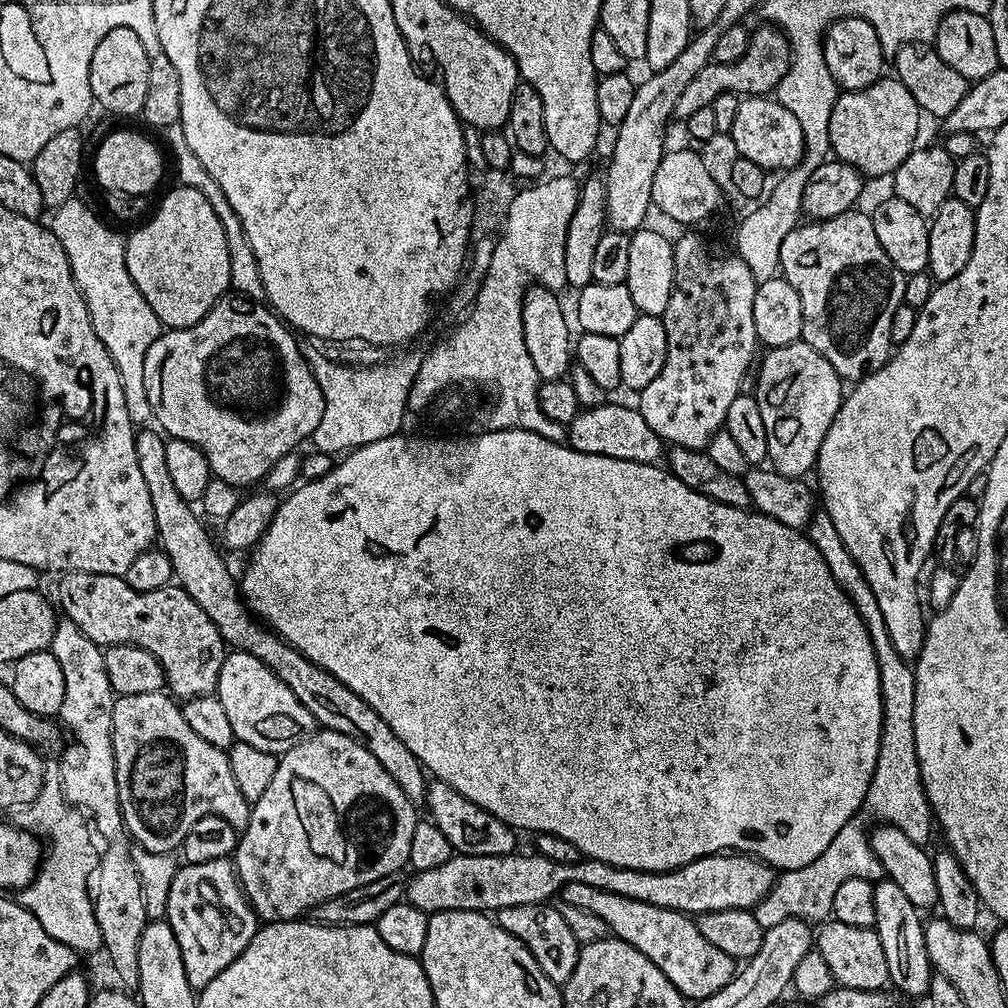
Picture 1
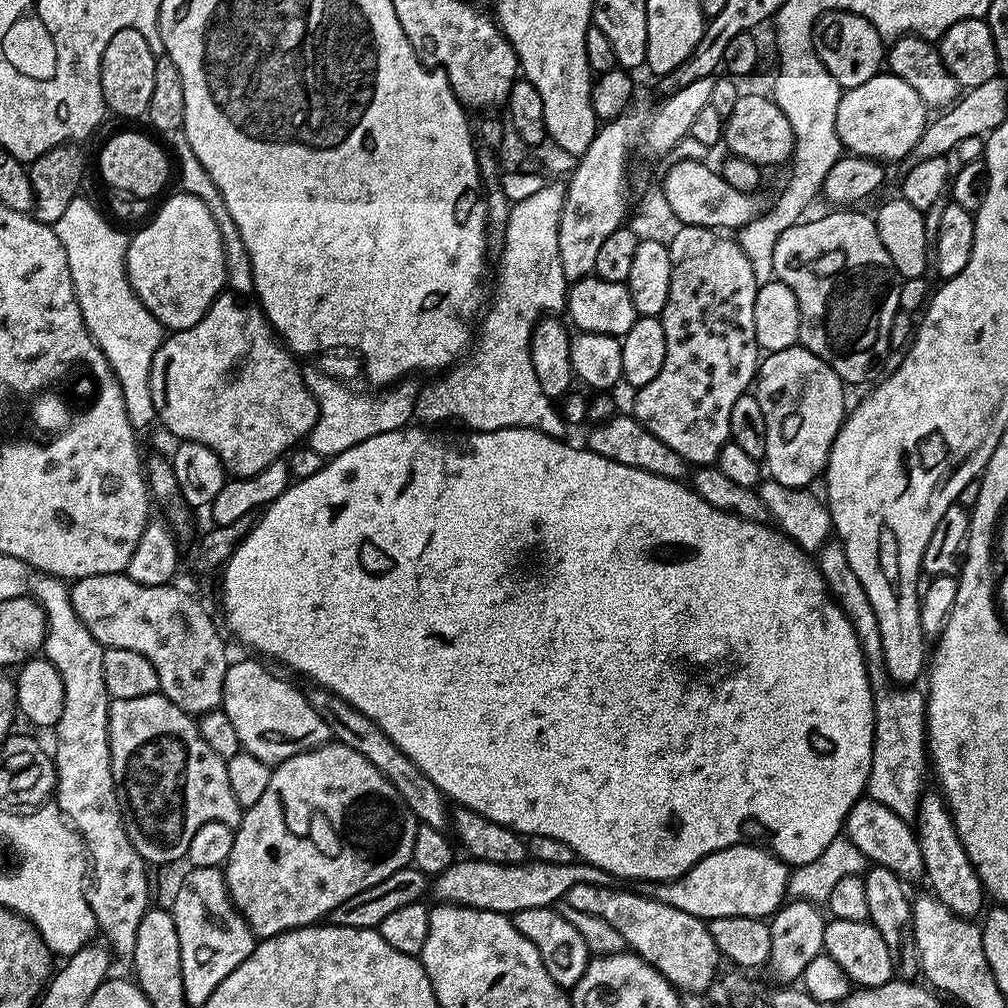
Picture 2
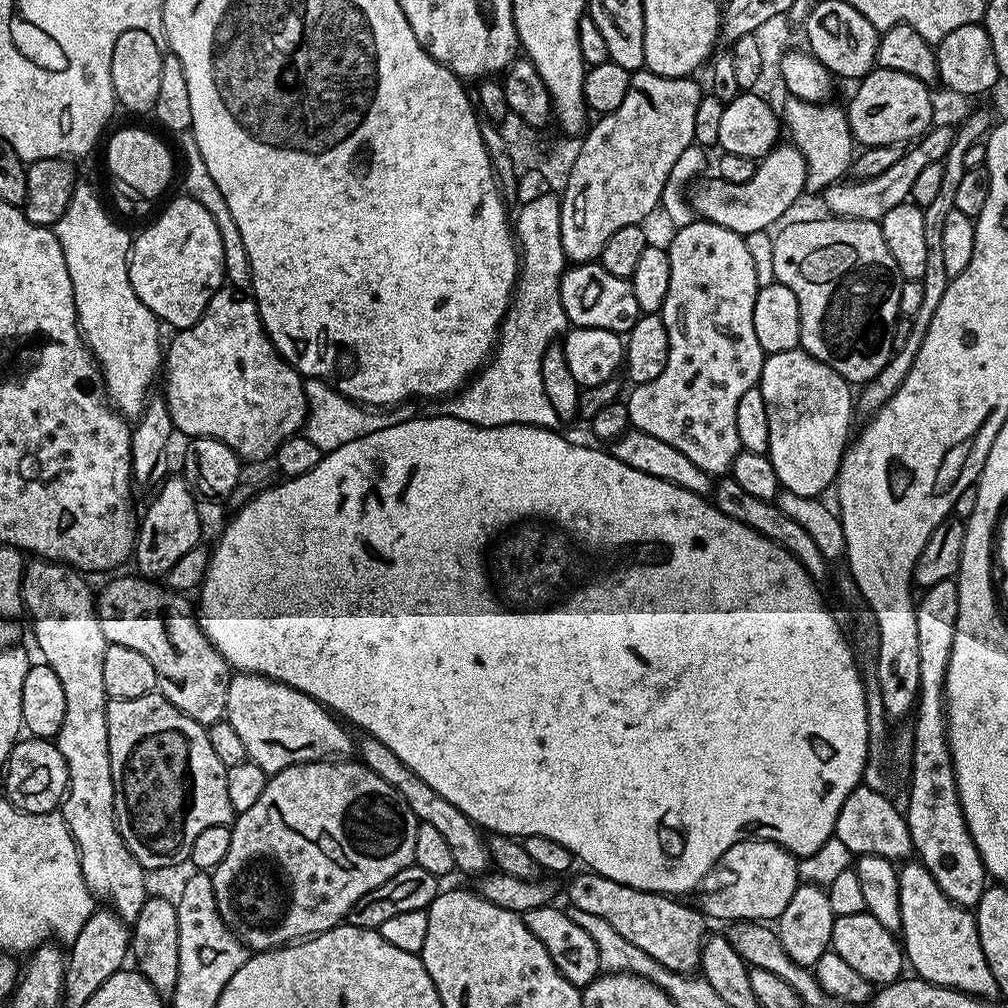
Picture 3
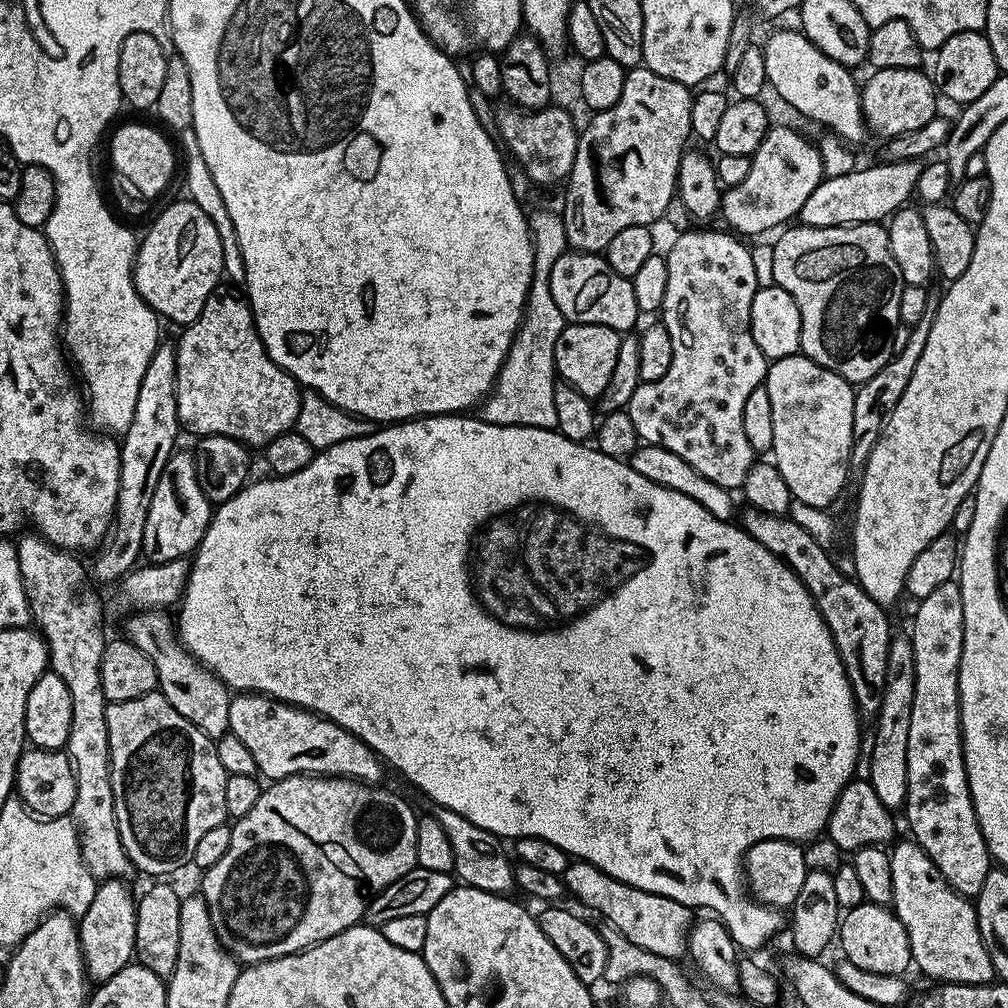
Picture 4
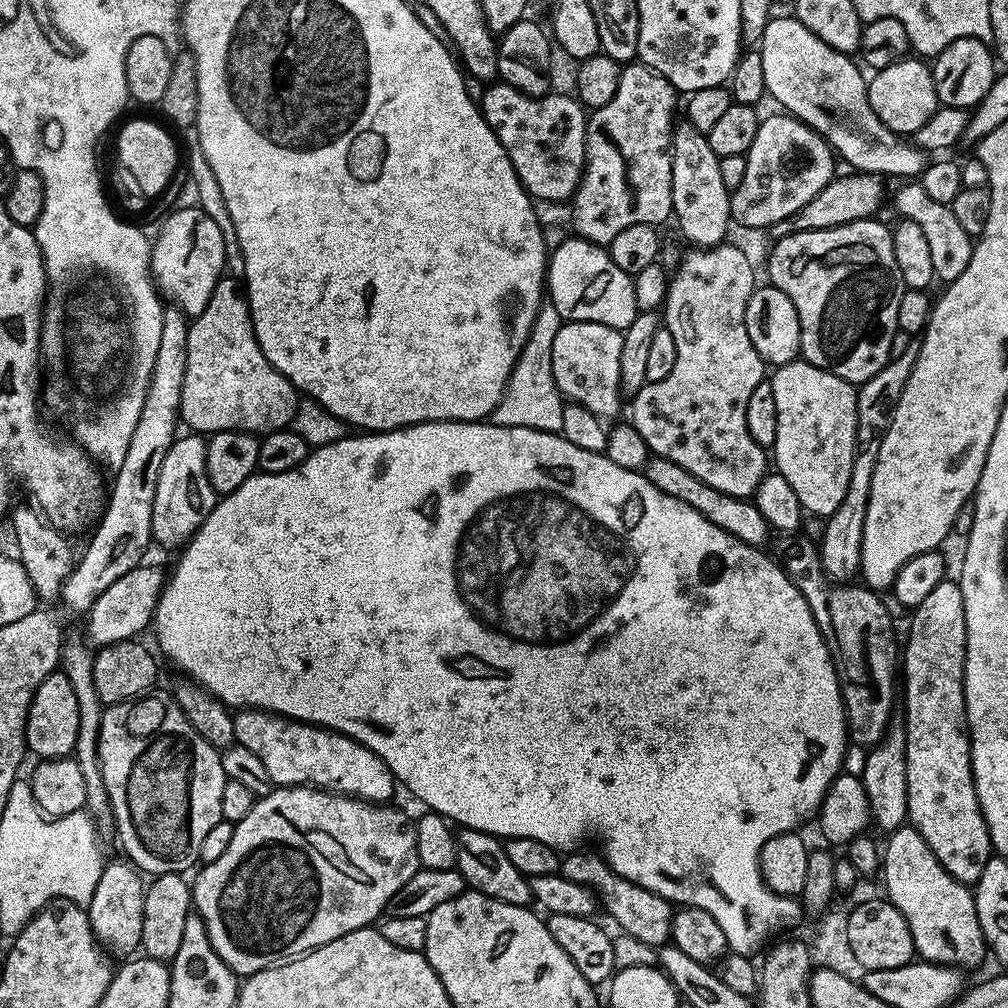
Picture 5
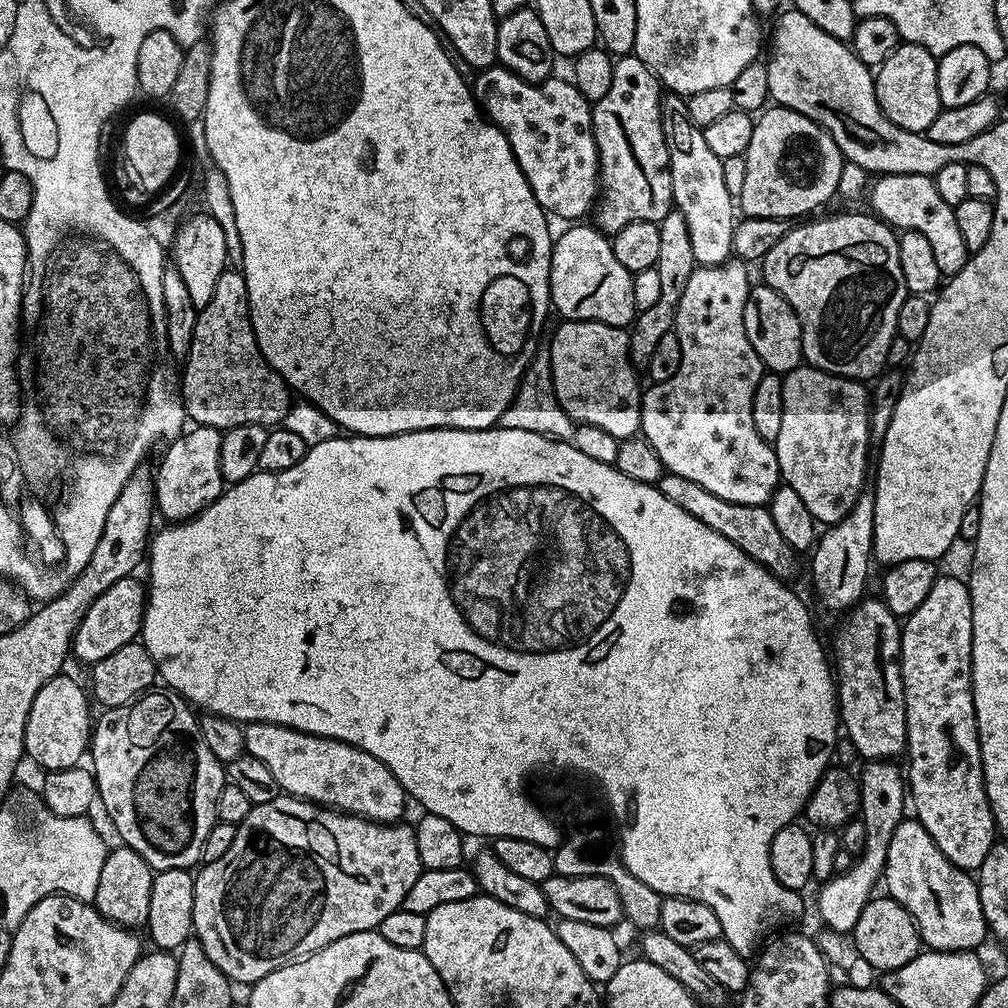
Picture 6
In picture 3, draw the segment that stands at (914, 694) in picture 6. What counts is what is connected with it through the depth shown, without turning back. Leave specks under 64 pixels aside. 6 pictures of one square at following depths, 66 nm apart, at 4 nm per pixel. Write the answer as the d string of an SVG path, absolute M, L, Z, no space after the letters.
M956 580L938 582L938 586L927 589L921 596L924 597L919 597L916 606L920 695L914 709L916 729L910 737L912 785L908 788L906 819L919 863L930 870L934 882L938 882L938 888L942 894L946 894L946 898L950 898L950 902L972 910L982 898L984 889L989 887L990 877L978 854L978 846L974 846L974 838L962 812L948 745L944 679L950 662L950 650L954 646L954 626L958 618Z

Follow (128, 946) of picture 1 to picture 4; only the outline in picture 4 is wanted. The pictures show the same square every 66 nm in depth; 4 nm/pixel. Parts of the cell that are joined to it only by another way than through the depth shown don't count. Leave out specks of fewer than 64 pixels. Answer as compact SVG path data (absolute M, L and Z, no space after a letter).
M31 535L15 541L18 570L22 574L22 586L26 590L32 620L40 635L44 637L44 643L48 646L48 663L51 671L56 672L58 678L66 682L66 690L70 690L72 717L66 751L76 775L76 793L70 819L76 826L80 838L80 853L90 874L96 877L97 881L128 878L128 875L134 872L134 865L122 846L122 834L118 834L118 814L114 814L114 790L110 778L108 731L106 730L106 710L109 701L105 700L102 694L102 678L100 677L102 650L106 643L104 628L100 625L104 620L104 612L100 609L99 598L90 589L84 588L86 564L80 561L83 559L77 553L68 552L64 548L55 548L45 536Z

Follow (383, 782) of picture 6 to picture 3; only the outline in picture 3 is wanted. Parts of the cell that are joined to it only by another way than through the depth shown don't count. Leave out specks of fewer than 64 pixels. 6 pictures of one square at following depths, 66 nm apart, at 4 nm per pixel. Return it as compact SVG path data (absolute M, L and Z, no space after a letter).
M252 672L233 675L230 694L226 694L226 719L242 738L248 759L269 774L295 764L344 758L354 748L354 740L352 744L348 737L349 729L320 701L282 682Z

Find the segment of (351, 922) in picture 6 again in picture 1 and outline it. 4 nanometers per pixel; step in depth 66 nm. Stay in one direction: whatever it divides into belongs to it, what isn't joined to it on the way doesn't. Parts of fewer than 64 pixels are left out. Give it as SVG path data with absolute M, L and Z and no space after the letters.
M325 728L283 753L274 782L252 804L250 822L239 833L234 863L244 897L261 921L298 920L322 902L366 882L401 871L410 858L410 841L418 819L417 805L382 770L382 762L354 738Z

